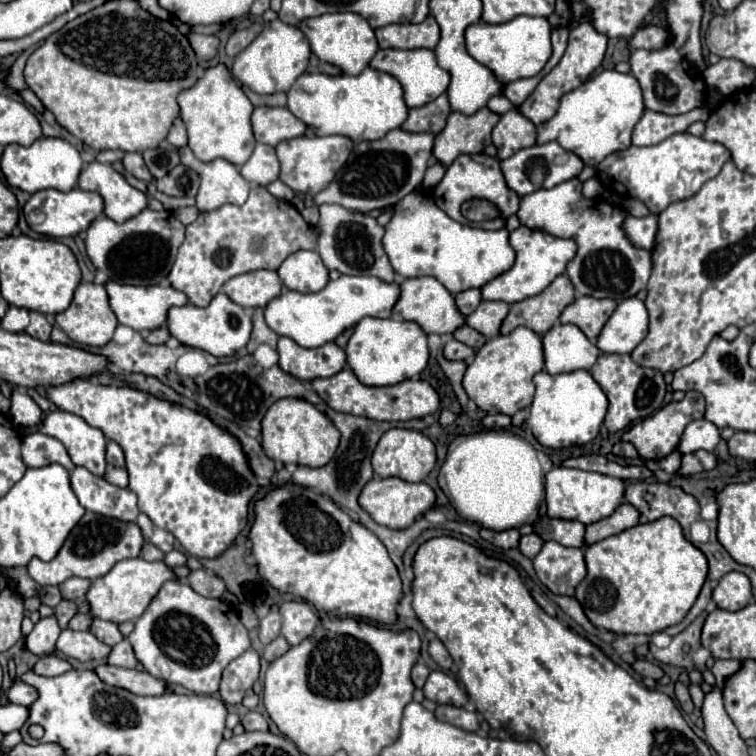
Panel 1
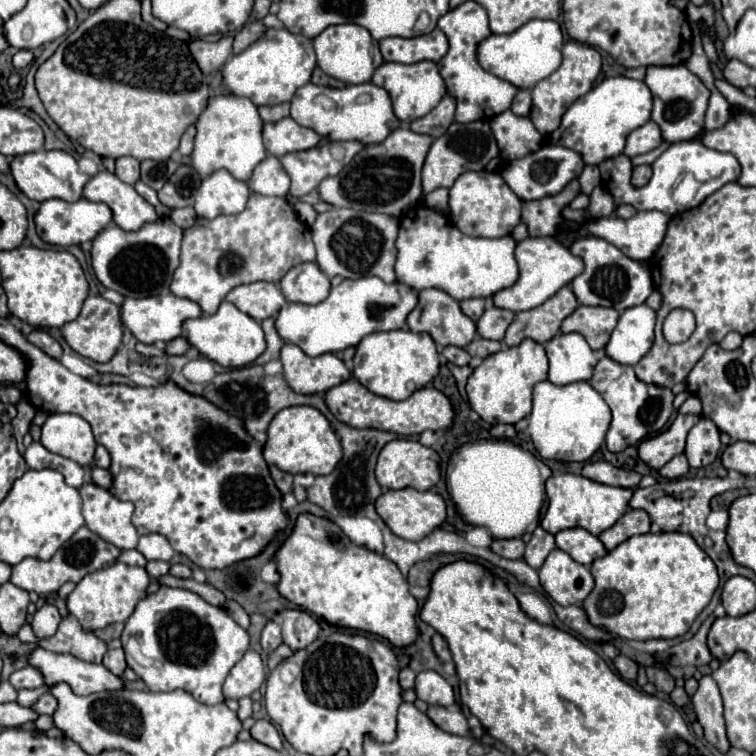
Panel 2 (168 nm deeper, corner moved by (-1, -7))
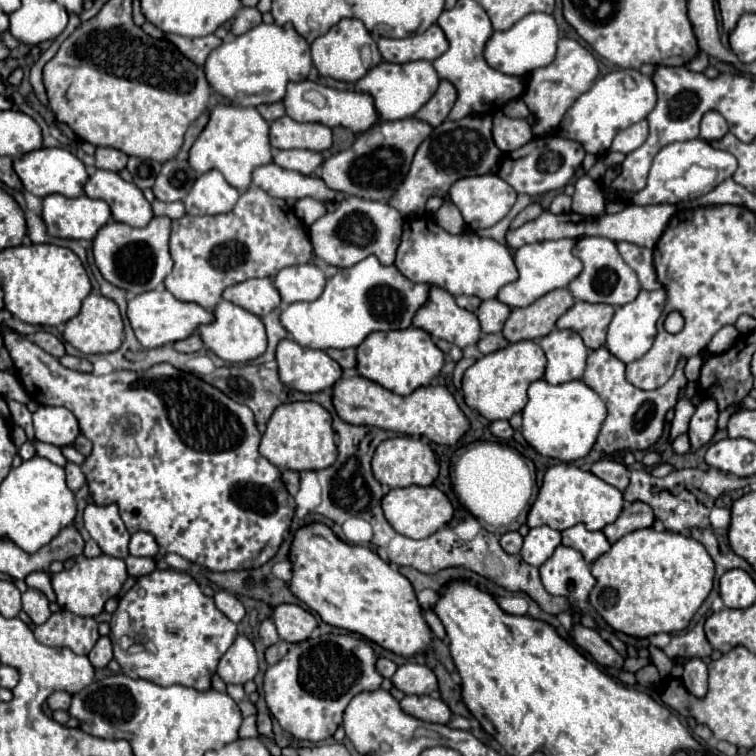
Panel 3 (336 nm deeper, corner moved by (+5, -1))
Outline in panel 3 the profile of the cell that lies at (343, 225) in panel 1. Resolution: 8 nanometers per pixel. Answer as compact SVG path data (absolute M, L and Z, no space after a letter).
M348 196L334 212L328 212L310 226L310 240L318 260L322 260L324 264L348 268L358 264L362 258L374 254L380 258L382 264L390 266L394 264L396 248L400 246L402 224L402 214L398 214L398 210L394 210L392 206L386 206L386 202Z

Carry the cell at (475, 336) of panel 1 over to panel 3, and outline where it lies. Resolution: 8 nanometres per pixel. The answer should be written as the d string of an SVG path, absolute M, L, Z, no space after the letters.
M486 334L478 342L478 350L482 354L490 354L490 352L496 352L496 350L506 348L506 346L508 346L508 340L502 334Z

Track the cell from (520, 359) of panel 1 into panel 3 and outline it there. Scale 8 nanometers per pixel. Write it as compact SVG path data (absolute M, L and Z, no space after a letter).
M522 340L516 344L510 344L502 350L496 350L494 354L486 354L476 364L472 364L462 378L462 392L464 400L470 408L478 410L484 418L490 422L494 420L508 420L512 414L520 412L526 402L526 388L544 376L546 368L546 356L538 342L532 340Z

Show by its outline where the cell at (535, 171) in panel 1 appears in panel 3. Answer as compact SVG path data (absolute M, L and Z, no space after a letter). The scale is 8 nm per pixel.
M542 136L542 138L534 138L532 142L528 142L526 146L518 148L518 150L510 152L504 158L498 174L516 192L522 192L528 196L538 196L538 194L544 194L550 190L564 188L570 182L570 178L576 174L576 170L580 168L584 156L586 156L586 152L580 142L566 140L560 136Z

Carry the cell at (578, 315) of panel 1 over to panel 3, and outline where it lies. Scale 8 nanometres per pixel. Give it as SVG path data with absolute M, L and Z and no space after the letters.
M576 302L566 314L558 318L558 328L574 330L582 336L590 350L600 348L606 342L606 330L614 316L614 306L610 304L588 304Z

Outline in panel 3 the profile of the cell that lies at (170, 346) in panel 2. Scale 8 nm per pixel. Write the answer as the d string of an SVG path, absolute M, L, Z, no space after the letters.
M196 332L196 334L192 334L190 338L186 338L186 340L182 340L182 342L176 342L174 348L176 348L178 352L200 352L200 350L204 350L204 342L202 342L200 334Z

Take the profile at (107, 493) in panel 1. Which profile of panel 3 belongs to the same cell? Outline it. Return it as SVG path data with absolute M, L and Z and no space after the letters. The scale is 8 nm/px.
M90 504L84 510L84 528L96 540L100 550L114 558L128 556L128 540L130 534L118 514L118 506L96 506Z

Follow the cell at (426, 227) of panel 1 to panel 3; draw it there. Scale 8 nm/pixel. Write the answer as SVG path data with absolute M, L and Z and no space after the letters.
M430 214L422 218L410 218L404 222L402 244L396 254L398 270L406 274L412 282L426 282L448 290L452 296L472 294L480 300L496 298L498 290L518 278L514 258L506 246L492 238L480 238L476 234L464 232L458 236L446 234Z

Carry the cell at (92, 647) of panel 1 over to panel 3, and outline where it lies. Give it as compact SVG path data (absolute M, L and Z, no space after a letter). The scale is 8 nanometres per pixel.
M60 610L44 624L36 626L34 636L46 646L66 646L76 654L88 654L100 638L98 622L94 618L72 616L68 610Z

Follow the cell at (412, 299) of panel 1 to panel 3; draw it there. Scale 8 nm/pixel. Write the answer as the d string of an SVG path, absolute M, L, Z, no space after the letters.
M438 286L430 288L430 298L414 316L414 326L456 344L458 348L474 346L482 334L476 314L462 310L454 302L454 296Z

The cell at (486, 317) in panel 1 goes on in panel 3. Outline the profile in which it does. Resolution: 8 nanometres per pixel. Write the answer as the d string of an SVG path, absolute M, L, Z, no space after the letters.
M492 298L492 300L484 300L480 304L480 308L476 310L476 316L482 324L484 334L498 334L510 316L510 308L506 304L502 304L500 300Z

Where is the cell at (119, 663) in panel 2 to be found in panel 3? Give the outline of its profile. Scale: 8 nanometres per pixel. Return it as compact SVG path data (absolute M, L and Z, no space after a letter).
M108 636L98 638L98 642L94 644L94 648L88 654L88 660L92 662L94 668L104 668L112 660L112 642Z

